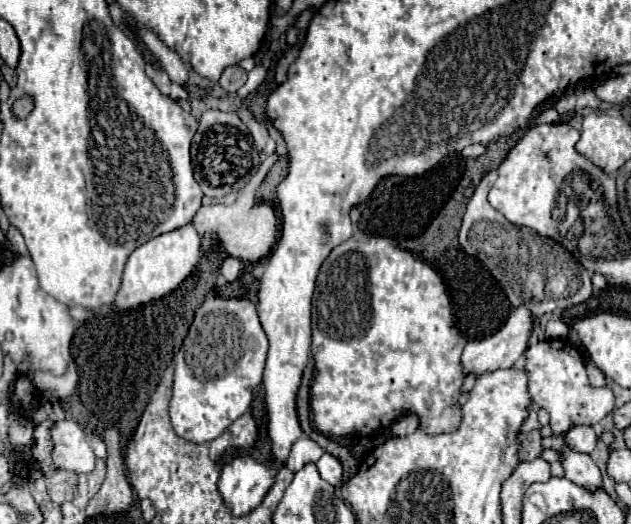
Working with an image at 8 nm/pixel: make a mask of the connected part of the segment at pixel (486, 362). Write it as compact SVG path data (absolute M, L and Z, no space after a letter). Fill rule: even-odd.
M518 307L510 313L506 325L496 331L494 335L486 337L486 339L480 339L480 341L468 341L464 351L462 351L462 357L460 357L460 365L462 365L462 371L464 375L484 375L484 373L490 373L490 371L496 371L496 369L508 369L516 363L516 359L526 351L528 347L528 337L532 333L532 317L530 317L530 311L528 307Z

